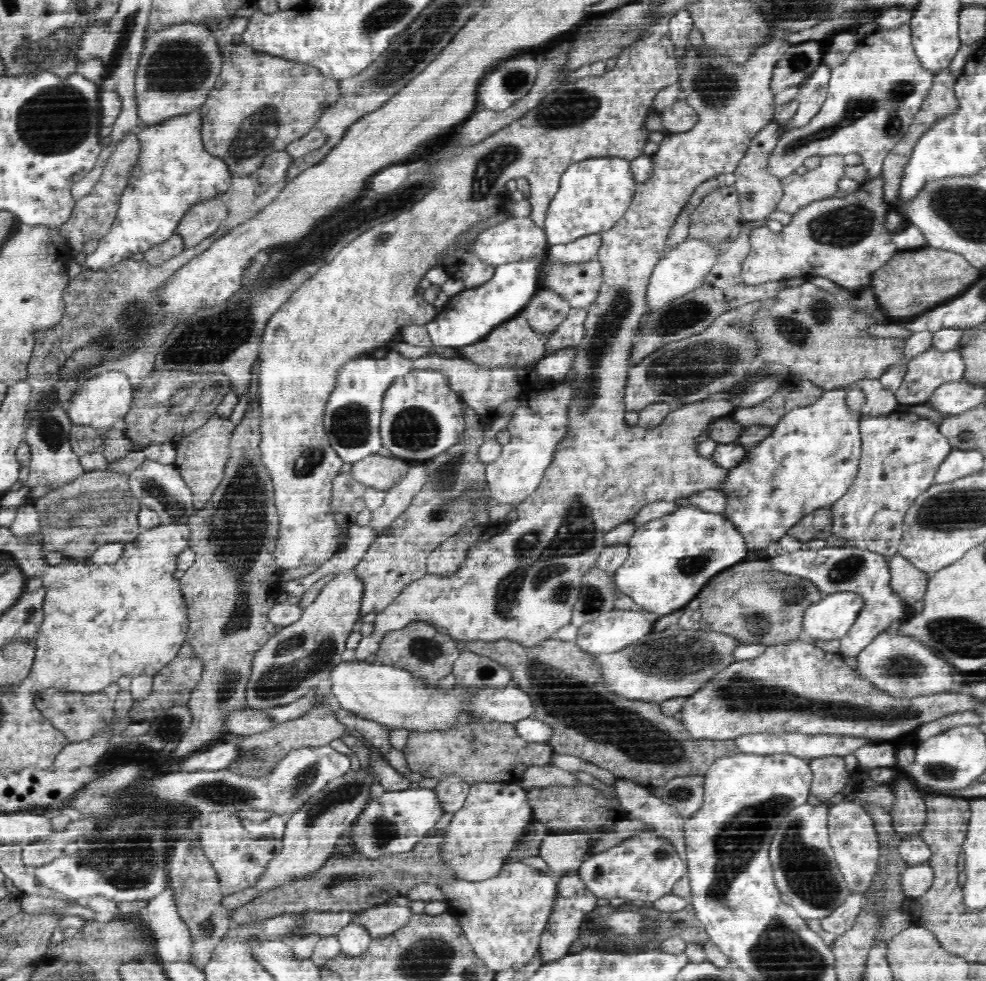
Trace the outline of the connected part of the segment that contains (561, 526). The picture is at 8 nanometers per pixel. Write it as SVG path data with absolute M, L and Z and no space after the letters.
M772 39L768 43L761 45L760 48L754 49L754 52L750 54L750 58L745 62L744 66L734 66L734 64L732 64L732 58L730 57L710 58L710 56L708 56L708 50L702 50L700 54L696 54L694 50L688 50L688 54L686 54L686 58L684 58L684 70L682 70L682 76L679 76L678 82L682 84L682 88L680 89L681 97L685 98L686 102L692 105L693 109L698 112L696 124L694 124L688 132L665 134L664 140L652 156L652 176L650 176L644 184L640 184L639 182L636 184L636 195L632 200L630 208L621 216L620 220L616 221L616 224L614 224L612 228L604 230L604 232L601 233L602 242L600 250L598 250L597 258L603 266L602 288L600 288L598 298L595 302L587 306L588 316L584 322L584 340L574 348L576 352L576 358L574 358L572 362L572 369L574 369L575 372L575 379L572 381L574 398L573 404L569 405L568 433L562 438L561 444L557 445L553 462L549 465L546 472L544 472L544 479L524 502L521 502L518 504L518 507L515 507L518 513L517 520L508 523L508 526L502 531L493 530L488 536L482 536L481 540L468 551L464 562L460 564L460 568L458 568L452 576L440 576L439 574L427 573L420 577L420 580L414 580L410 582L410 584L407 584L406 588L403 588L402 592L394 598L392 604L389 604L382 612L376 614L375 621L373 622L375 628L373 633L362 638L358 648L353 654L352 660L364 661L365 658L368 658L368 656L374 654L379 649L384 635L388 635L392 631L399 631L401 628L414 622L430 623L440 634L445 634L455 641L492 641L505 638L506 640L514 640L518 644L527 645L528 648L532 648L532 646L536 644L542 644L544 640L548 640L551 636L554 636L562 626L570 624L574 604L578 602L578 596L580 596L582 576L584 576L592 566L597 566L598 555L605 548L605 535L612 530L612 528L616 528L618 524L624 522L632 523L634 518L636 518L636 514L638 514L638 510L640 510L642 506L650 504L650 502L660 502L660 500L674 502L675 500L680 500L680 498L689 498L692 494L698 494L698 492L706 490L706 488L719 490L720 486L724 484L729 470L717 466L711 458L705 458L698 453L698 437L706 432L709 425L714 422L714 420L732 414L735 405L732 402L732 396L729 392L716 394L712 398L709 397L708 399L692 402L688 405L682 405L678 410L673 409L656 429L644 429L640 428L640 426L629 427L625 423L625 386L628 371L631 367L630 354L633 340L638 333L641 319L646 312L648 312L647 286L656 263L662 258L662 252L666 249L666 238L668 238L672 225L675 223L676 217L680 214L680 211L683 210L690 198L694 195L696 187L711 177L717 177L727 172L733 173L740 160L744 158L746 150L750 148L753 138L758 135L767 124L775 122L774 97L776 94L770 91L771 78L780 58L783 58L790 51L791 45L792 44L785 39Z

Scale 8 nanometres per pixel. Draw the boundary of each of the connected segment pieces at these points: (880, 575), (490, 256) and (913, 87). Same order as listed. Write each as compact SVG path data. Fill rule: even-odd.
M826 546L818 550L802 548L798 552L782 552L782 556L768 560L780 572L812 580L823 594L853 592L864 599L860 620L854 623L850 630L839 639L839 651L844 656L858 656L859 652L862 652L875 639L875 636L890 628L892 622L900 620L906 614L906 606L902 602L902 597L889 585L891 574L888 561L888 557L884 555L854 546Z
M510 218L506 219L506 222L501 222L500 226L492 226L492 228L488 228L488 230L484 230L482 234L479 234L476 248L473 248L472 244L472 252L478 254L480 260L485 263L498 267L506 263L514 263L517 260L535 258L540 253L546 253L548 246L545 230L540 228L534 220L530 220L530 218Z
M902 24L896 28L878 29L876 32L862 38L848 56L844 64L831 69L827 99L822 108L806 127L798 130L786 131L780 135L777 145L768 157L766 172L783 179L796 172L798 166L812 156L845 155L855 152L862 158L862 165L868 169L868 178L875 178L883 171L883 162L887 154L904 138L910 128L914 115L920 110L928 90L932 88L934 80L932 71L921 66L912 44L911 28L909 24Z

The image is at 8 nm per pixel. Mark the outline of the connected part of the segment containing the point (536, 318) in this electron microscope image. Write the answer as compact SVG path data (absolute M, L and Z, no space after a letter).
M540 288L522 313L536 332L555 332L573 306L558 293Z

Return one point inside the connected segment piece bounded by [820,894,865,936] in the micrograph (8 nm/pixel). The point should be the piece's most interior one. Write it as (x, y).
(843, 918)

